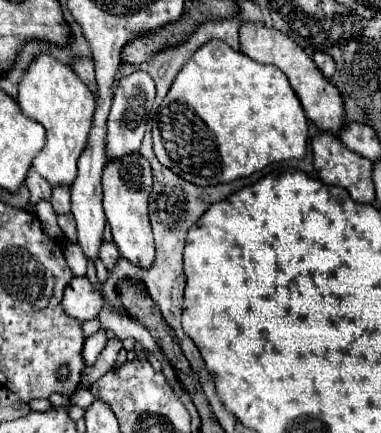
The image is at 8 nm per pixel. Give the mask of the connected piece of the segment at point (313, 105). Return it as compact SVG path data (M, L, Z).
M242 22L238 32L240 32L242 54L250 56L256 62L278 66L290 80L290 86L294 88L308 120L312 120L320 130L338 134L340 128L344 126L344 100L342 100L338 88L322 76L322 72L316 68L312 58L306 56L306 52L298 44L294 44L294 40L290 40L288 34L284 34L276 28L266 28L260 22Z

